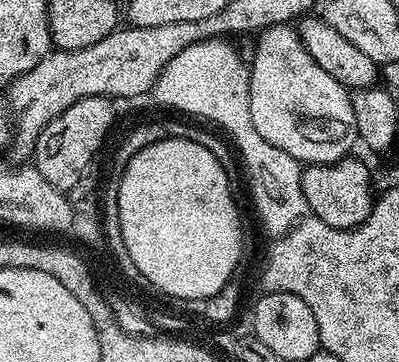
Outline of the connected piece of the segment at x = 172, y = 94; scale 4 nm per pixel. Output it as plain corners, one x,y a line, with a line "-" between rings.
211,40
184,48
184,52
180,52
162,69
161,76
154,82
152,98
162,106
207,118
230,133
250,177
250,190
254,193
258,218
270,236
281,236
308,214
306,193
302,187
304,166
288,156
288,152
276,148
276,144
268,144
268,140
256,132
250,111
250,72
247,63
242,63
241,56
226,42
229,41

